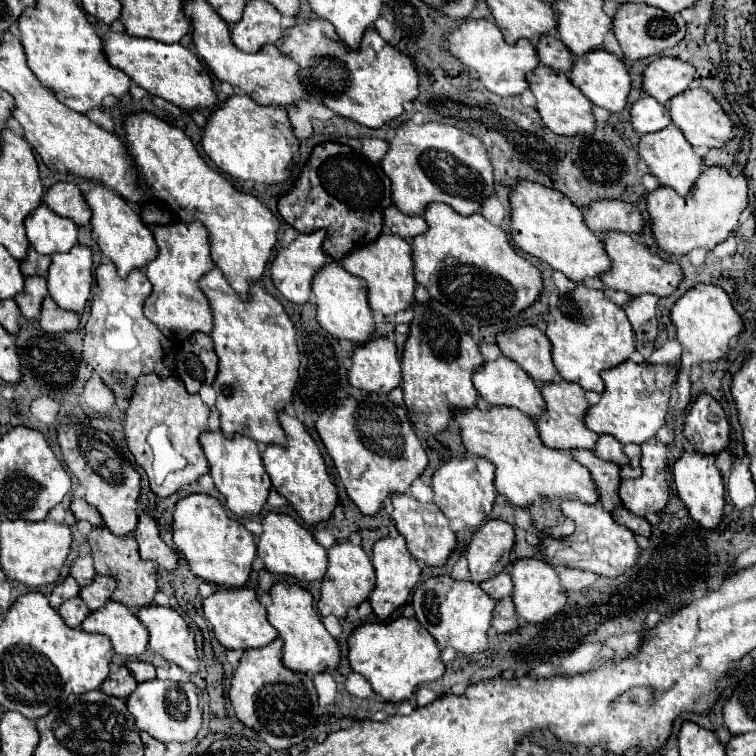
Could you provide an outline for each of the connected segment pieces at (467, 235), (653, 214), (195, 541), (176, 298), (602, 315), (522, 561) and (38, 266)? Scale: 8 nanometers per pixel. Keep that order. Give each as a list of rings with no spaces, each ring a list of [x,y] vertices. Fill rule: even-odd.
[[[429,204],[423,212],[423,218],[427,220],[429,230],[411,240],[415,280],[417,284],[423,284],[435,300],[441,300],[457,314],[461,314],[461,318],[467,324],[475,322],[479,326],[497,324],[501,320],[517,316],[521,310],[525,310],[535,302],[535,298],[541,292],[541,272],[529,260],[525,260],[521,254],[515,252],[509,236],[499,226],[491,224],[481,214],[461,216],[445,204]]]
[[[711,166],[701,172],[685,198],[671,188],[657,188],[647,194],[647,212],[657,246],[667,254],[689,254],[695,248],[711,250],[733,232],[741,212],[747,208],[747,182],[743,176],[731,178],[725,168]]]
[[[189,494],[175,504],[173,542],[185,556],[191,572],[223,588],[241,588],[249,580],[255,558],[255,536],[235,518],[229,516],[219,498],[209,494]]]
[[[177,222],[167,226],[153,226],[153,236],[159,246],[157,256],[147,264],[147,278],[153,284],[153,292],[143,304],[145,316],[167,336],[177,340],[187,340],[193,332],[209,334],[213,328],[213,316],[209,302],[201,288],[197,286],[199,278],[213,266],[209,256],[207,230],[201,222]]]
[[[577,284],[569,294],[559,298],[559,304],[549,310],[549,316],[553,322],[547,322],[545,334],[553,344],[553,364],[557,372],[583,390],[601,394],[605,386],[599,372],[625,362],[635,350],[635,338],[625,310],[609,302],[603,290]]]
[[[519,558],[517,562],[513,562],[511,564],[511,580],[513,580],[511,598],[517,608],[517,614],[525,622],[543,622],[545,618],[553,616],[555,612],[559,612],[565,606],[567,598],[563,594],[563,588],[559,584],[555,570],[539,558]]]
[[[29,248],[25,260],[21,260],[21,272],[23,276],[45,276],[49,264],[51,256],[41,256],[33,248]]]

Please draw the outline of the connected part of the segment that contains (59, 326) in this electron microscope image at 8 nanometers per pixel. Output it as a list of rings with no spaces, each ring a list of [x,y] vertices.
[[[45,296],[41,306],[41,316],[39,316],[39,326],[49,334],[71,332],[71,330],[77,330],[79,316],[73,312],[65,312],[49,296]]]

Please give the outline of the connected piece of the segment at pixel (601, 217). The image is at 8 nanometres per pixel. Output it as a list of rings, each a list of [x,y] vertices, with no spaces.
[[[595,200],[583,212],[589,230],[617,230],[625,234],[639,234],[643,228],[643,216],[635,204],[623,200]]]

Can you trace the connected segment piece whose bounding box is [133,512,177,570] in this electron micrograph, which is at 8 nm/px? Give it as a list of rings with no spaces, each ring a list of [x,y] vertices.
[[[147,512],[139,514],[139,522],[137,522],[137,528],[133,534],[135,534],[135,540],[139,542],[139,552],[145,560],[153,560],[159,566],[163,566],[165,570],[173,570],[177,566],[177,552],[171,550],[159,538],[157,524]]]

